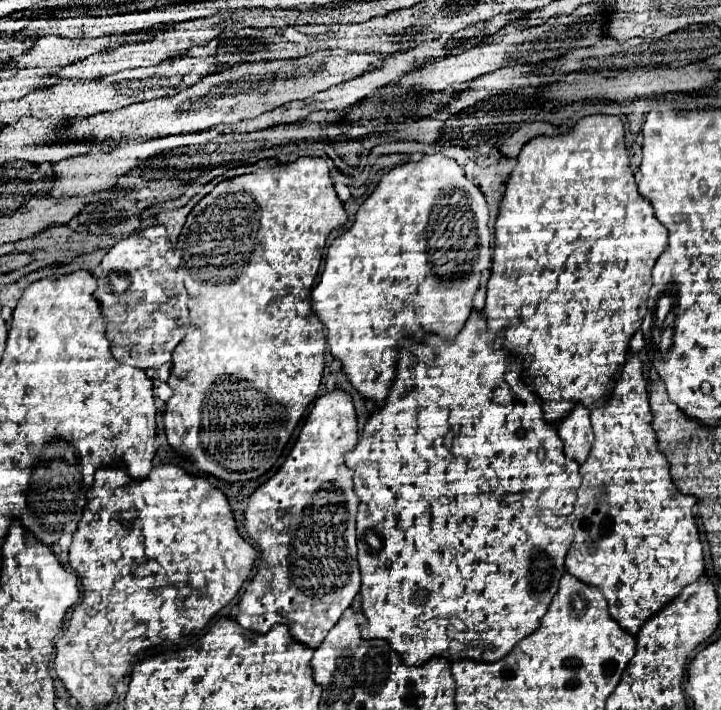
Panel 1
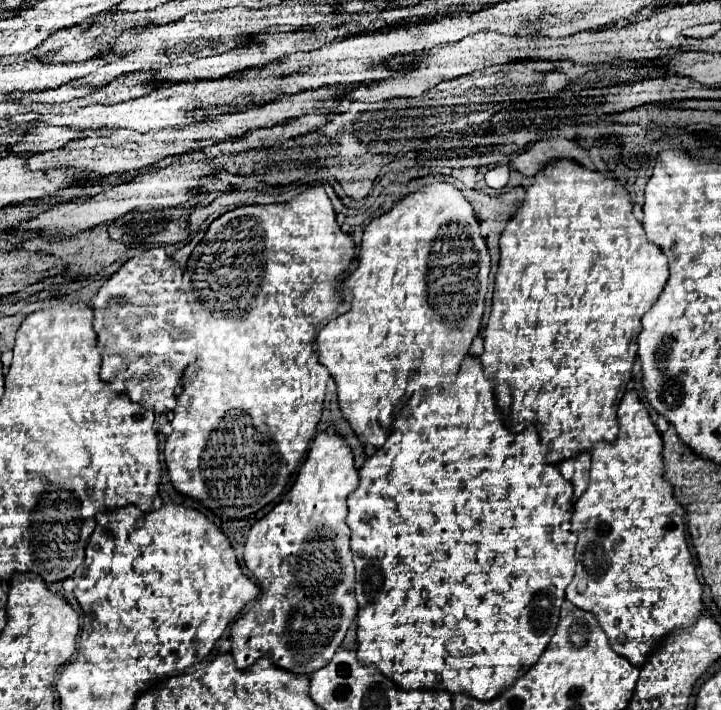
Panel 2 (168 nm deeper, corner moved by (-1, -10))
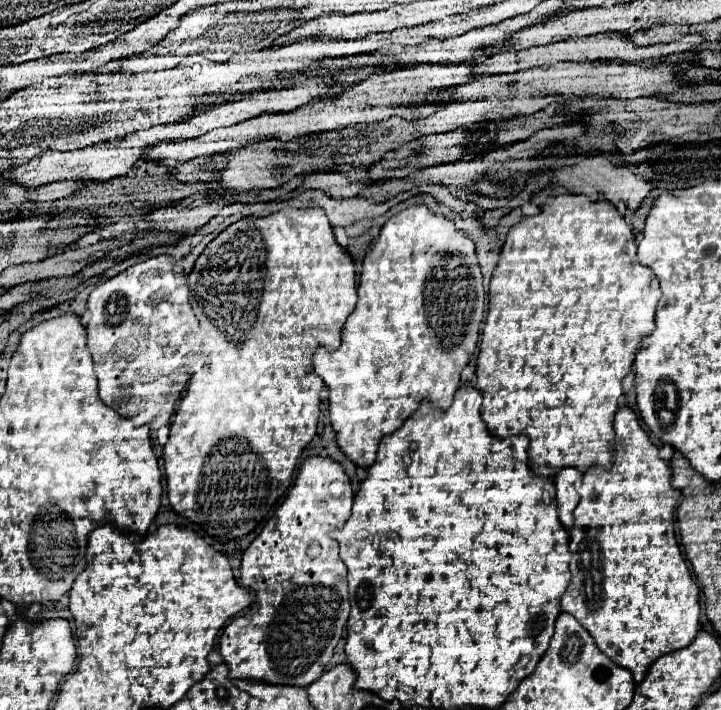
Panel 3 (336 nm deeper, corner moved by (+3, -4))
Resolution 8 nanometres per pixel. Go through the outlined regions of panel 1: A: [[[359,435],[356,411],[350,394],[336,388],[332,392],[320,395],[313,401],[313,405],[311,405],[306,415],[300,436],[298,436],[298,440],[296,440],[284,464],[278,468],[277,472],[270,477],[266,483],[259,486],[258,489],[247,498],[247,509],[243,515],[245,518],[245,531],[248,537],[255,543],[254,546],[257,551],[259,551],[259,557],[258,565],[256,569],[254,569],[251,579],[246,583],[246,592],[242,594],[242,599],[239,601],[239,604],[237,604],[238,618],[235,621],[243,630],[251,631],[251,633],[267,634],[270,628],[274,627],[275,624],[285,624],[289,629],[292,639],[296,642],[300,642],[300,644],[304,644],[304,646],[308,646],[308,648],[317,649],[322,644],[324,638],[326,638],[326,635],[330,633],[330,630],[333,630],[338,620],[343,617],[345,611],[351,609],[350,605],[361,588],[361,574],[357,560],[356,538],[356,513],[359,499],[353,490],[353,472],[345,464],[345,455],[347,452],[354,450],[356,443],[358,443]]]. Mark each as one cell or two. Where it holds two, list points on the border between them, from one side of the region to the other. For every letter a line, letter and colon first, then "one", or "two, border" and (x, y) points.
A: one

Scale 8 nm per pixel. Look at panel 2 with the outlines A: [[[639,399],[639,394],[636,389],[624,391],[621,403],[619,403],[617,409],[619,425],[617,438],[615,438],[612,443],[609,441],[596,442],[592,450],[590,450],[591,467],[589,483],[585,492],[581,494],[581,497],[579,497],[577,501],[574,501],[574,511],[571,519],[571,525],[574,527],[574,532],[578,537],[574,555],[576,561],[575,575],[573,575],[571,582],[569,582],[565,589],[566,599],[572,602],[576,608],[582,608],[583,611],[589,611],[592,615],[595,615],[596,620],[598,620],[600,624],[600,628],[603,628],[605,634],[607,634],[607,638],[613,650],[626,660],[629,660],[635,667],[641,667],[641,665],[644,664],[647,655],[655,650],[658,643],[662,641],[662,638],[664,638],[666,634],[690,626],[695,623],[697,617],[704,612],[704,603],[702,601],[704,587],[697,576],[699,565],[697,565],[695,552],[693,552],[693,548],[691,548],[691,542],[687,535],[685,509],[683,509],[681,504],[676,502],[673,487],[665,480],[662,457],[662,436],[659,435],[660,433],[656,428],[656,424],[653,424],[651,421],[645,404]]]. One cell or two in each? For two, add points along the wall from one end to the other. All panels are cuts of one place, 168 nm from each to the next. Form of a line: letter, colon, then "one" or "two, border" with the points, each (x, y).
A: one

